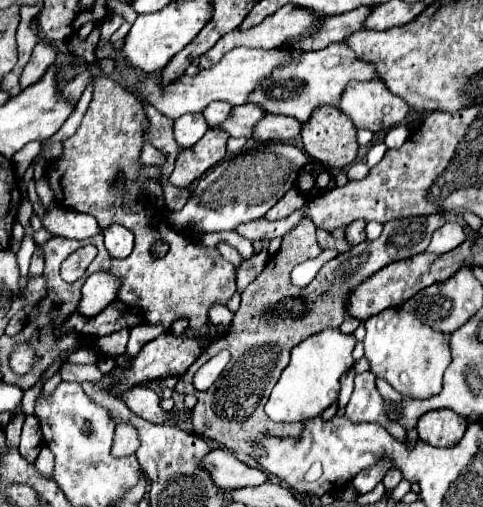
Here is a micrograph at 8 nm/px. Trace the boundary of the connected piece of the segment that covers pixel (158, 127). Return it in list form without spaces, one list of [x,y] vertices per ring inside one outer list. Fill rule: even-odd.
[[[145,105],[145,115],[151,123],[149,127],[149,139],[153,143],[153,147],[157,147],[159,151],[163,151],[166,156],[165,163],[160,166],[161,174],[164,177],[169,177],[175,166],[175,155],[179,151],[177,141],[173,139],[173,121],[169,117],[163,117],[153,105]]]

